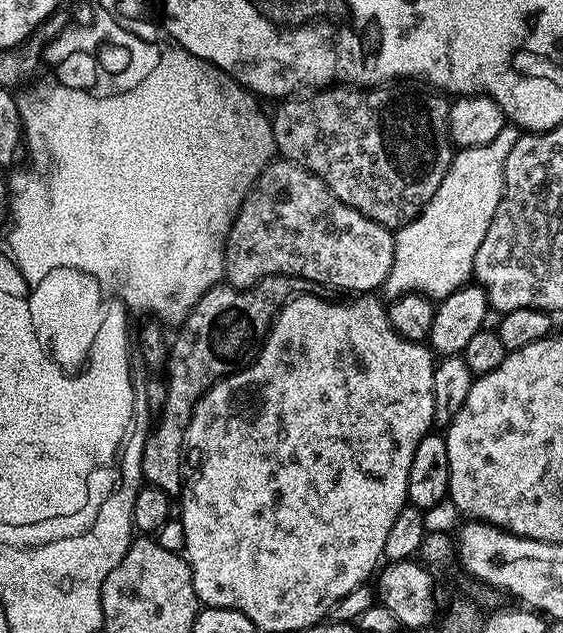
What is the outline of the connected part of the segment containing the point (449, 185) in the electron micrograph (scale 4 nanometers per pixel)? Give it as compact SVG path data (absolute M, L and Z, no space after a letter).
M507 123L504 124L501 135L497 135L489 143L472 149L459 149L452 156L451 166L445 171L445 179L441 179L441 187L437 187L437 195L429 199L429 203L415 220L394 230L393 265L387 280L381 286L384 298L394 299L406 293L422 293L425 297L442 299L468 284L475 268L477 247L481 247L481 239L485 239L485 231L489 231L489 223L503 198L505 159L509 159L509 151L513 151L520 136L520 130Z

